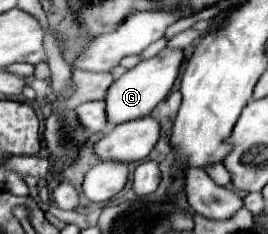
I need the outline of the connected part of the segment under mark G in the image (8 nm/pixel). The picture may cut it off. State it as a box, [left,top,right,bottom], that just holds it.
[106,48,184,126]

